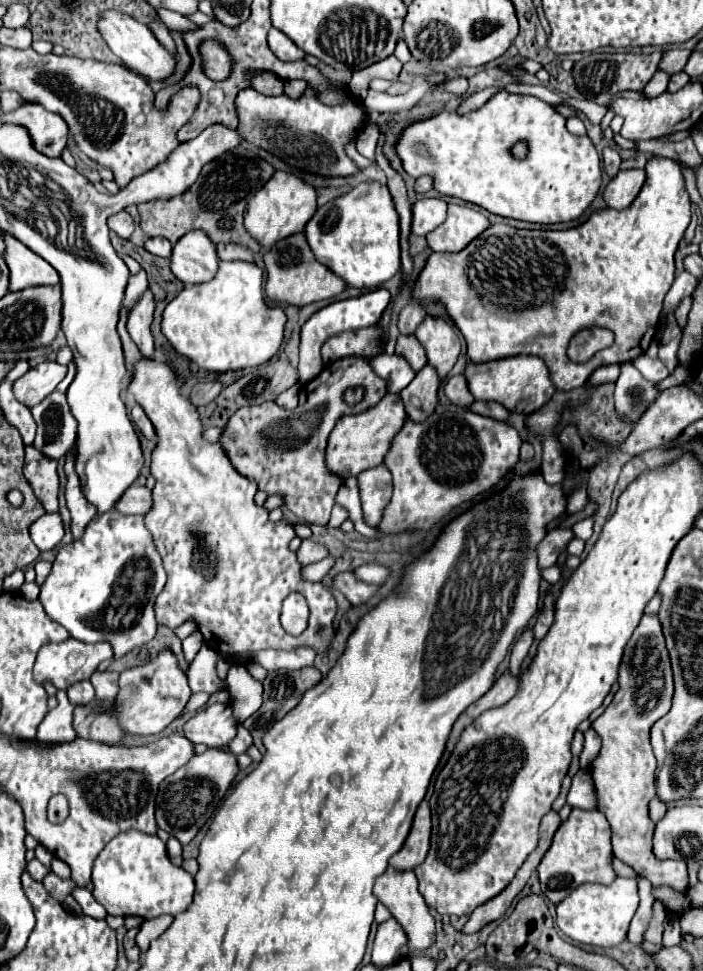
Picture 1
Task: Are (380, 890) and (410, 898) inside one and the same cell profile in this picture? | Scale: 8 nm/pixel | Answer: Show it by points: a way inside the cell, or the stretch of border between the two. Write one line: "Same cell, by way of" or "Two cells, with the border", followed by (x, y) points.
Same cell, by way of (395, 900)

